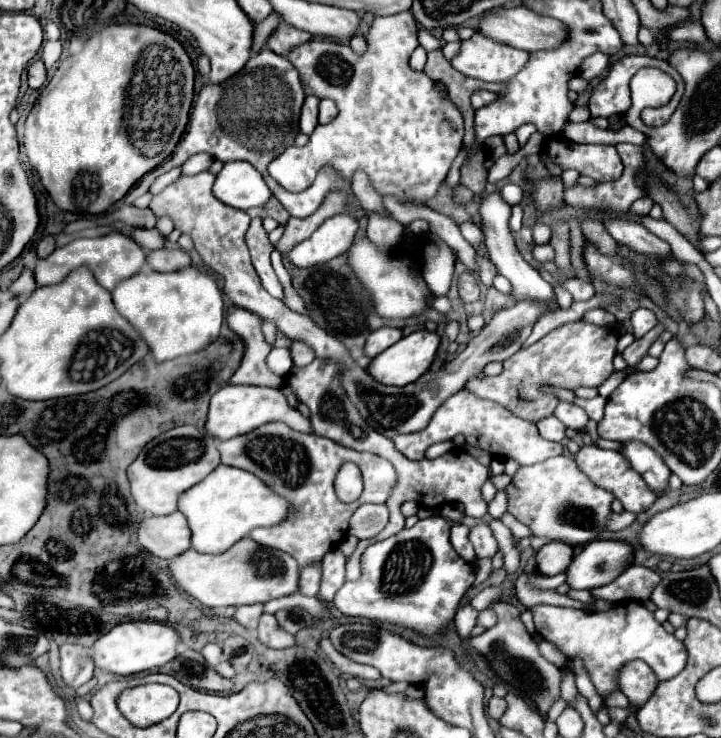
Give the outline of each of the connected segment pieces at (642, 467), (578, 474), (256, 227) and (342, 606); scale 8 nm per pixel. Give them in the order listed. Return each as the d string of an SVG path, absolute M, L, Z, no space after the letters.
M629 441L629 443L623 443L621 453L627 457L631 467L645 479L647 487L657 497L661 497L669 491L671 471L663 463L663 459L657 453L653 453L653 449L647 449L647 445L643 445L639 441Z
M559 455L539 465L521 467L505 487L509 499L509 513L525 523L535 537L561 541L569 547L583 547L599 539L607 531L613 495L595 485L575 463L573 457Z
M251 219L251 225L249 225L249 231L247 231L247 247L249 247L249 253L251 253L251 261L253 261L253 267L257 271L257 275L261 277L261 283L263 287L277 299L285 299L285 293L283 293L283 287L279 285L279 279L275 277L275 271L271 269L271 261L269 261L269 255L273 251L273 245L269 243L267 239L267 233L263 231L261 227L261 219Z
M431 515L423 521L417 521L411 529L403 529L385 541L369 545L361 557L361 577L357 581L345 581L343 587L337 591L333 605L343 615L385 621L417 629L423 635L433 635L455 617L457 605L463 593L473 585L473 581L475 575L471 573L471 565L465 563L449 543L449 523L443 517Z

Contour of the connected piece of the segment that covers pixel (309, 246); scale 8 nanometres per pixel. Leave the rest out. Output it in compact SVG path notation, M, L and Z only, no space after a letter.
M349 215L329 217L309 239L289 251L289 259L297 267L311 267L343 255L355 239L357 221Z

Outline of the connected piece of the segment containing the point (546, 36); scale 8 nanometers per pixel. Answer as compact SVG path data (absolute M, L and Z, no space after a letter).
M517 7L517 9L507 9L507 11L499 11L493 15L485 15L481 19L479 29L487 35L493 37L495 41L513 45L517 49L525 49L525 51L541 51L541 49L555 49L559 45L563 45L569 37L567 25L563 25L561 21L553 19L553 17L545 17L539 15L535 11L531 11L529 7Z

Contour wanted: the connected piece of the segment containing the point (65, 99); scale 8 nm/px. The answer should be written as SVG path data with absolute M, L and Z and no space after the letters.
M107 25L85 41L81 53L61 61L53 79L41 91L25 121L25 153L59 209L99 215L173 153L189 121L193 93L195 69L191 57L173 35L149 25Z

